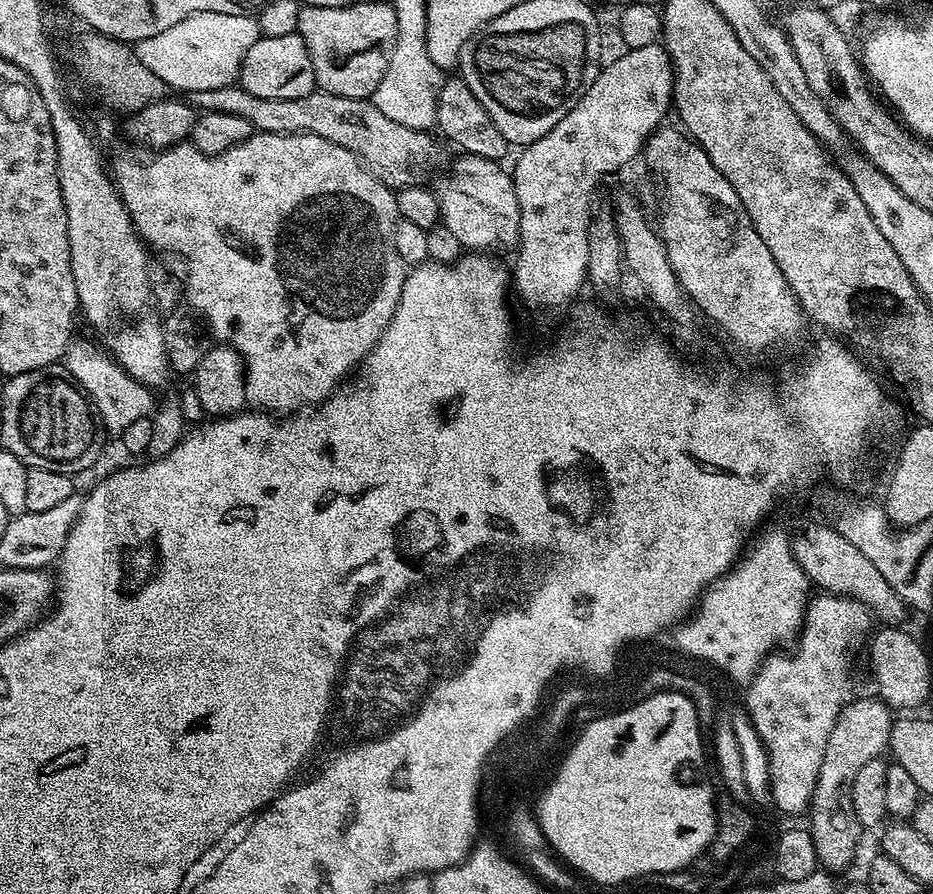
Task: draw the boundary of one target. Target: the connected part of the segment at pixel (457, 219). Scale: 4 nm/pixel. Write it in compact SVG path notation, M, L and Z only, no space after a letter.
M467 154L457 155L457 160L453 162L452 169L449 170L448 176L441 178L437 184L434 184L434 191L436 197L438 198L438 206L440 207L440 219L446 226L446 230L450 230L450 234L454 234L457 245L464 250L475 250L477 253L484 254L489 250L496 250L492 248L508 248L517 243L520 239L520 214L518 212L518 194L514 194L514 182L510 175L509 169L507 167L501 166L497 161L487 160L481 156L469 156Z

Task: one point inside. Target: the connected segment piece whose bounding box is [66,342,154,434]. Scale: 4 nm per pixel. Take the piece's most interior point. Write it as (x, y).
(119, 400)

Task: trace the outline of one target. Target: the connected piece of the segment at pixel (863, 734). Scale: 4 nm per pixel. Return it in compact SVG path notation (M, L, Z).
M849 699L836 719L830 742L826 742L822 770L818 772L818 782L814 786L810 805L810 831L814 838L814 850L819 867L829 873L837 874L836 872L842 871L843 868L850 867L852 859L856 856L862 829L854 814L854 778L858 778L858 770L862 770L866 762L879 760L885 755L888 748L888 732L892 729L893 723L893 709L883 700Z

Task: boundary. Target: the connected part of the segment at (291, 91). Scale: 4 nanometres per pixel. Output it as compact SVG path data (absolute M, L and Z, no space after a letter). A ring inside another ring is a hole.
M282 34L282 38L261 36L242 58L238 84L254 98L306 98L306 94L317 91L306 42L298 34Z

